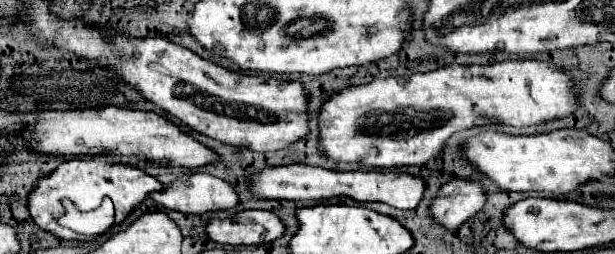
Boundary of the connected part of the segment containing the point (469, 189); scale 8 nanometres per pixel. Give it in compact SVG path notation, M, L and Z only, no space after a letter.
M451 180L455 192L439 194L431 200L429 216L433 222L445 230L457 230L465 220L475 216L485 204L485 190L467 180Z

